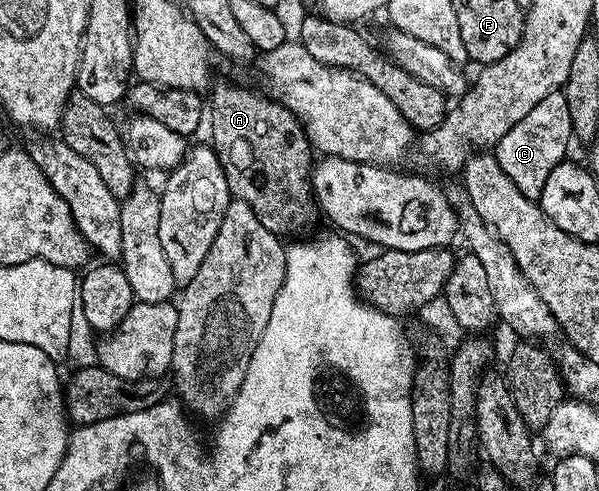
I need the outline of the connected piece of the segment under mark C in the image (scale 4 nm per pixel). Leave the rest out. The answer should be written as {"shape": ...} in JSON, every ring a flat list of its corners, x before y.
{"shape":[[563,91,552,92,518,126,511,128,494,146,494,155,498,166,506,170,506,178,526,194,526,198,539,201,542,186,546,186,546,178,550,178,550,170,558,166,569,155,568,143,573,143,572,123,570,122,570,106,566,106]]}

